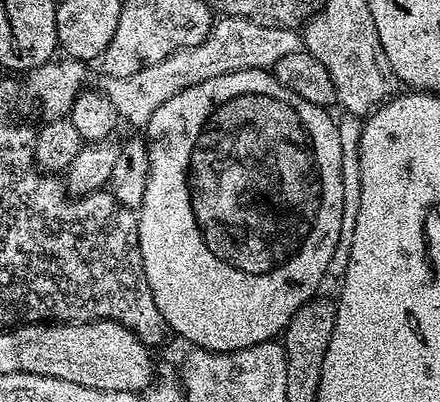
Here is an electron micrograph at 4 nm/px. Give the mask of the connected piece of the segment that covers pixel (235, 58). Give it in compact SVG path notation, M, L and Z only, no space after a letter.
M223 16L212 25L209 36L201 44L178 50L163 62L141 68L141 72L133 72L133 76L104 77L101 90L111 99L120 119L126 125L128 122L131 126L143 128L153 116L153 112L157 112L157 108L161 108L165 100L177 96L177 92L193 88L193 84L213 80L213 76L225 76L229 72L242 70L273 68L277 60L281 60L281 56L289 56L289 52L297 52L300 48L301 34L298 29L283 30L280 26L262 26L261 23L248 18Z

